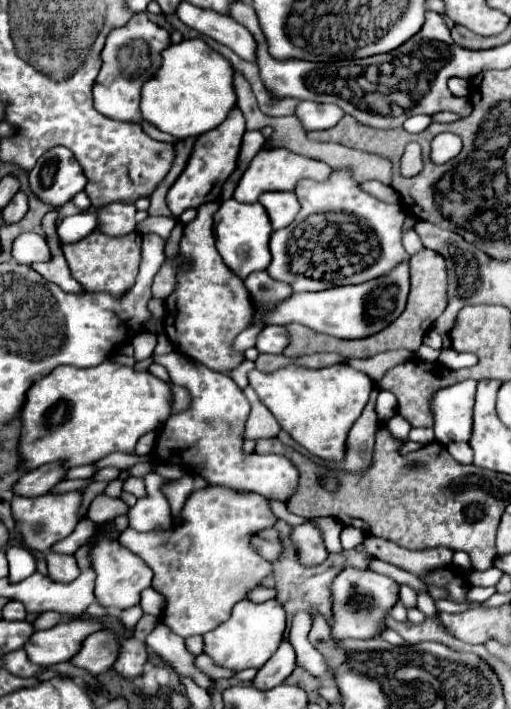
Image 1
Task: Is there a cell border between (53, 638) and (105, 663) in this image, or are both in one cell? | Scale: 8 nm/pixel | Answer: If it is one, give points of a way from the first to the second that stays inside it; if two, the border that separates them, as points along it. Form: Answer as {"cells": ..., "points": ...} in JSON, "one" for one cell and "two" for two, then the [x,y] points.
{"cells":"two","points":[[70,661],[80,651],[82,642],[84,642],[84,640],[89,635],[92,635],[93,633],[96,633],[97,631],[103,629]]}

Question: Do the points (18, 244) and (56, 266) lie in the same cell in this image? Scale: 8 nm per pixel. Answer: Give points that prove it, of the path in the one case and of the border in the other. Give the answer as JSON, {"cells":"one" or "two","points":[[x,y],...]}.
{"cells":"two","points":[[31,266],[32,264],[38,262],[48,261],[51,258],[51,252],[45,237]]}

